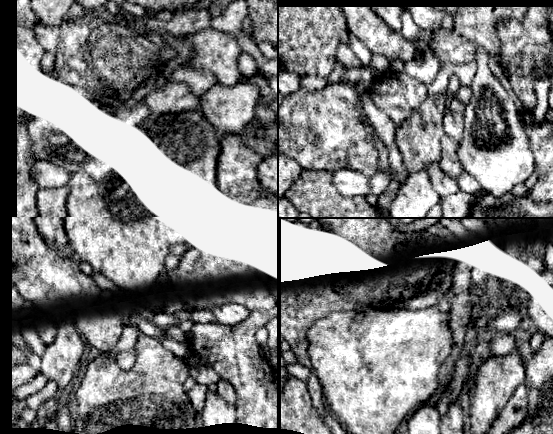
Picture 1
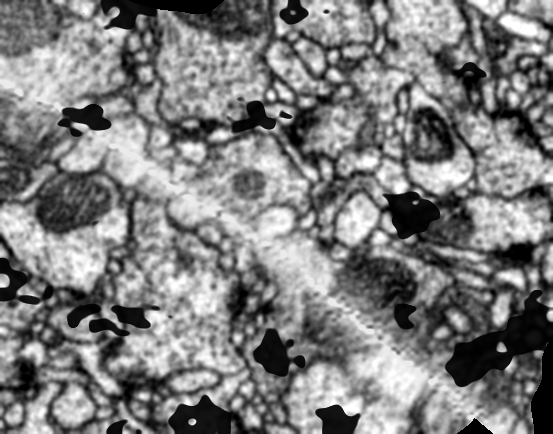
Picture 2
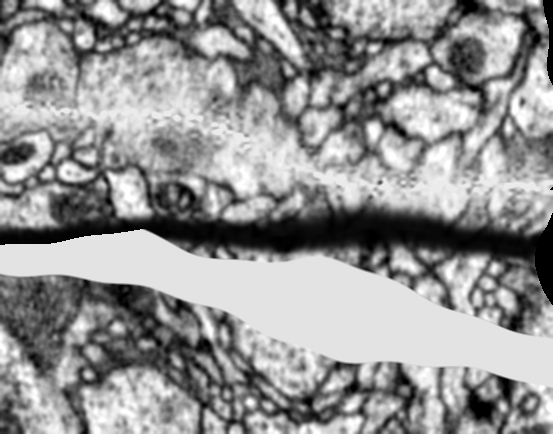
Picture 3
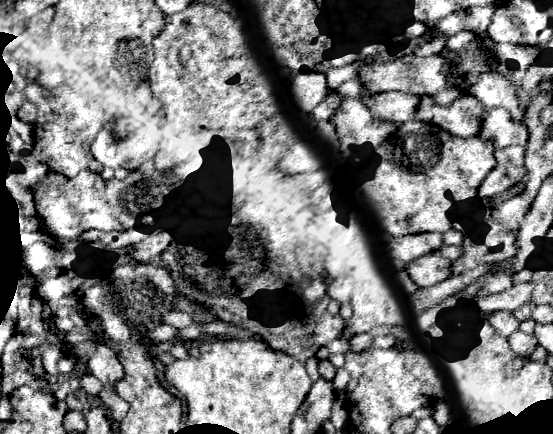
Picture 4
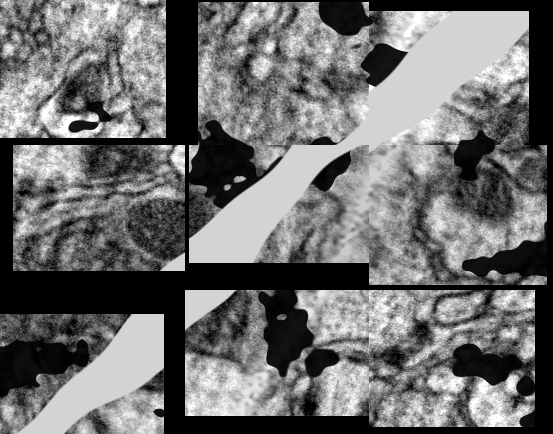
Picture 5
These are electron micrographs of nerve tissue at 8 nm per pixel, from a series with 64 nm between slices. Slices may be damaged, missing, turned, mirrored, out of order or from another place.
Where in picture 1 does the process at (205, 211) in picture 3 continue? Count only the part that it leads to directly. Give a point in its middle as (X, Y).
(334, 131)

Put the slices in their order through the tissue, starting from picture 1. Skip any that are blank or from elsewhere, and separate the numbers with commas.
1, 2, 5, 4, 3

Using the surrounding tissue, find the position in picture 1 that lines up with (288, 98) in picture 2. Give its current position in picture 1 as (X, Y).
(357, 51)

